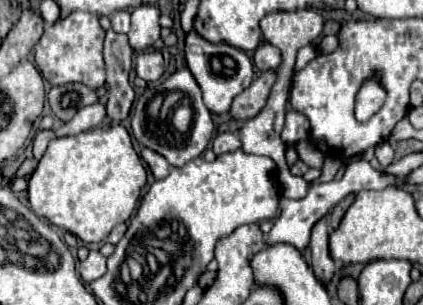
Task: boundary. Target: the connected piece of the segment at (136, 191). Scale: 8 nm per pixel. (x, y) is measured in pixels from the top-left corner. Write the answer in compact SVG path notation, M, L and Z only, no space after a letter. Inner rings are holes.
M96 127L48 143L44 157L28 181L28 201L52 225L74 233L86 243L100 243L118 223L130 219L144 185L146 169L132 147L126 127Z

